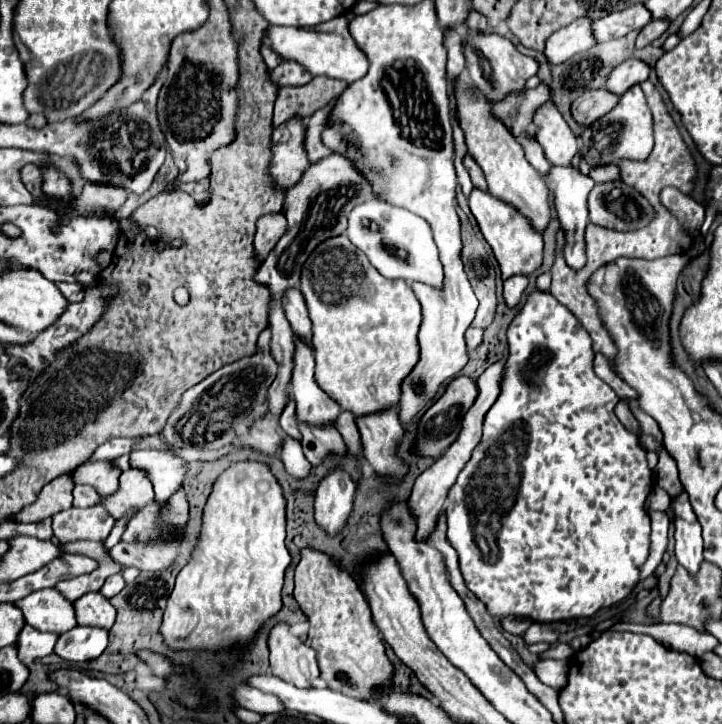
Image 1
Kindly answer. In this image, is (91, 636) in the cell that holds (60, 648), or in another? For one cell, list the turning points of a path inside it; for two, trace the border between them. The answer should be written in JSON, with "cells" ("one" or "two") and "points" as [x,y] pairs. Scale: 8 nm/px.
{"cells":"one","points":[[61,651],[90,645]]}

